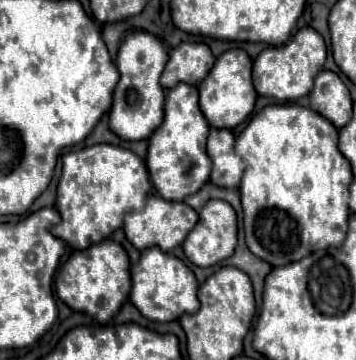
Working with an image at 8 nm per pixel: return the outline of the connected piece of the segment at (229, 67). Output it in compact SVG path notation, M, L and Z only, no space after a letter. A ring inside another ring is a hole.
M234 48L216 58L210 74L198 84L200 90L200 106L206 114L206 120L214 128L236 128L242 124L254 110L256 90L252 84L252 58L242 48Z

